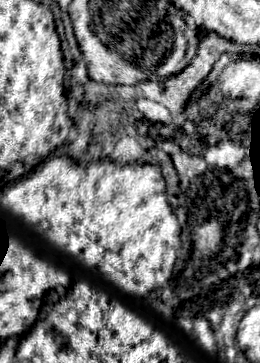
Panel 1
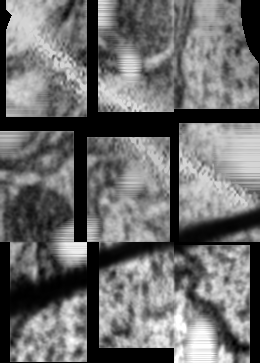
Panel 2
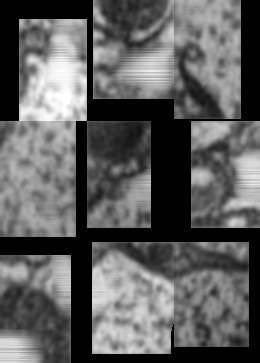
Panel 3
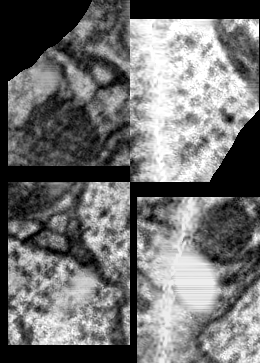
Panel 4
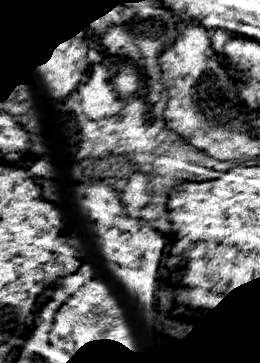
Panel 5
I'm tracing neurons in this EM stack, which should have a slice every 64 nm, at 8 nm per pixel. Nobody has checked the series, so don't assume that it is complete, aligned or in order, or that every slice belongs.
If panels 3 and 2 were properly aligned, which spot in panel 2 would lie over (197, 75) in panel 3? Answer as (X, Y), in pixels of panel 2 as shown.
(203, 298)

